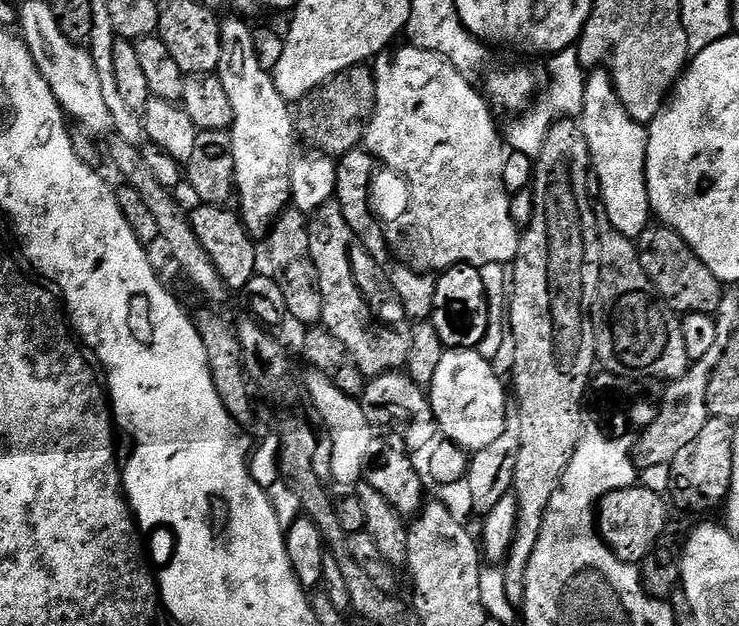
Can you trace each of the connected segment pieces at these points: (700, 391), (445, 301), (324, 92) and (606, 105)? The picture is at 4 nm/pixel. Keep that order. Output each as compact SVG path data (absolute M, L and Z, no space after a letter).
M711 359L695 361L689 367L688 373L680 380L675 381L673 388L676 389L664 401L659 401L657 420L639 433L638 460L643 467L645 464L648 468L662 467L661 469L663 469L665 466L671 465L678 450L690 446L690 442L694 442L694 438L698 438L702 426L706 426L706 422L710 418L706 406L706 394L714 375L712 363Z
M457 264L438 276L434 290L430 323L438 330L445 349L479 349L489 329L488 295L483 286L480 268Z
M357 66L337 76L335 81L311 92L299 101L294 112L296 135L324 158L339 158L361 147L364 131L376 109L376 77L368 66Z
M596 70L587 77L584 85L584 105L578 117L578 123L582 134L586 138L586 146L588 147L588 159L590 161L591 171L594 173L594 180L600 183L600 200L604 203L604 212L608 215L608 224L617 232L617 237L631 240L633 242L639 241L640 236L647 228L650 227L650 221L653 219L654 213L652 211L652 203L650 202L650 194L648 193L648 183L646 182L646 146L648 145L648 130L645 125L637 124L628 116L628 112L620 105L620 100L616 94L616 87L612 85L612 78L607 71Z

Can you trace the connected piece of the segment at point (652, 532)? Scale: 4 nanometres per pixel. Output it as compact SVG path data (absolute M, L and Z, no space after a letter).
M640 487L612 492L598 505L598 535L621 562L643 561L657 547L655 544L659 542L660 535L668 524L669 505L666 500L664 505L663 498L654 489Z

